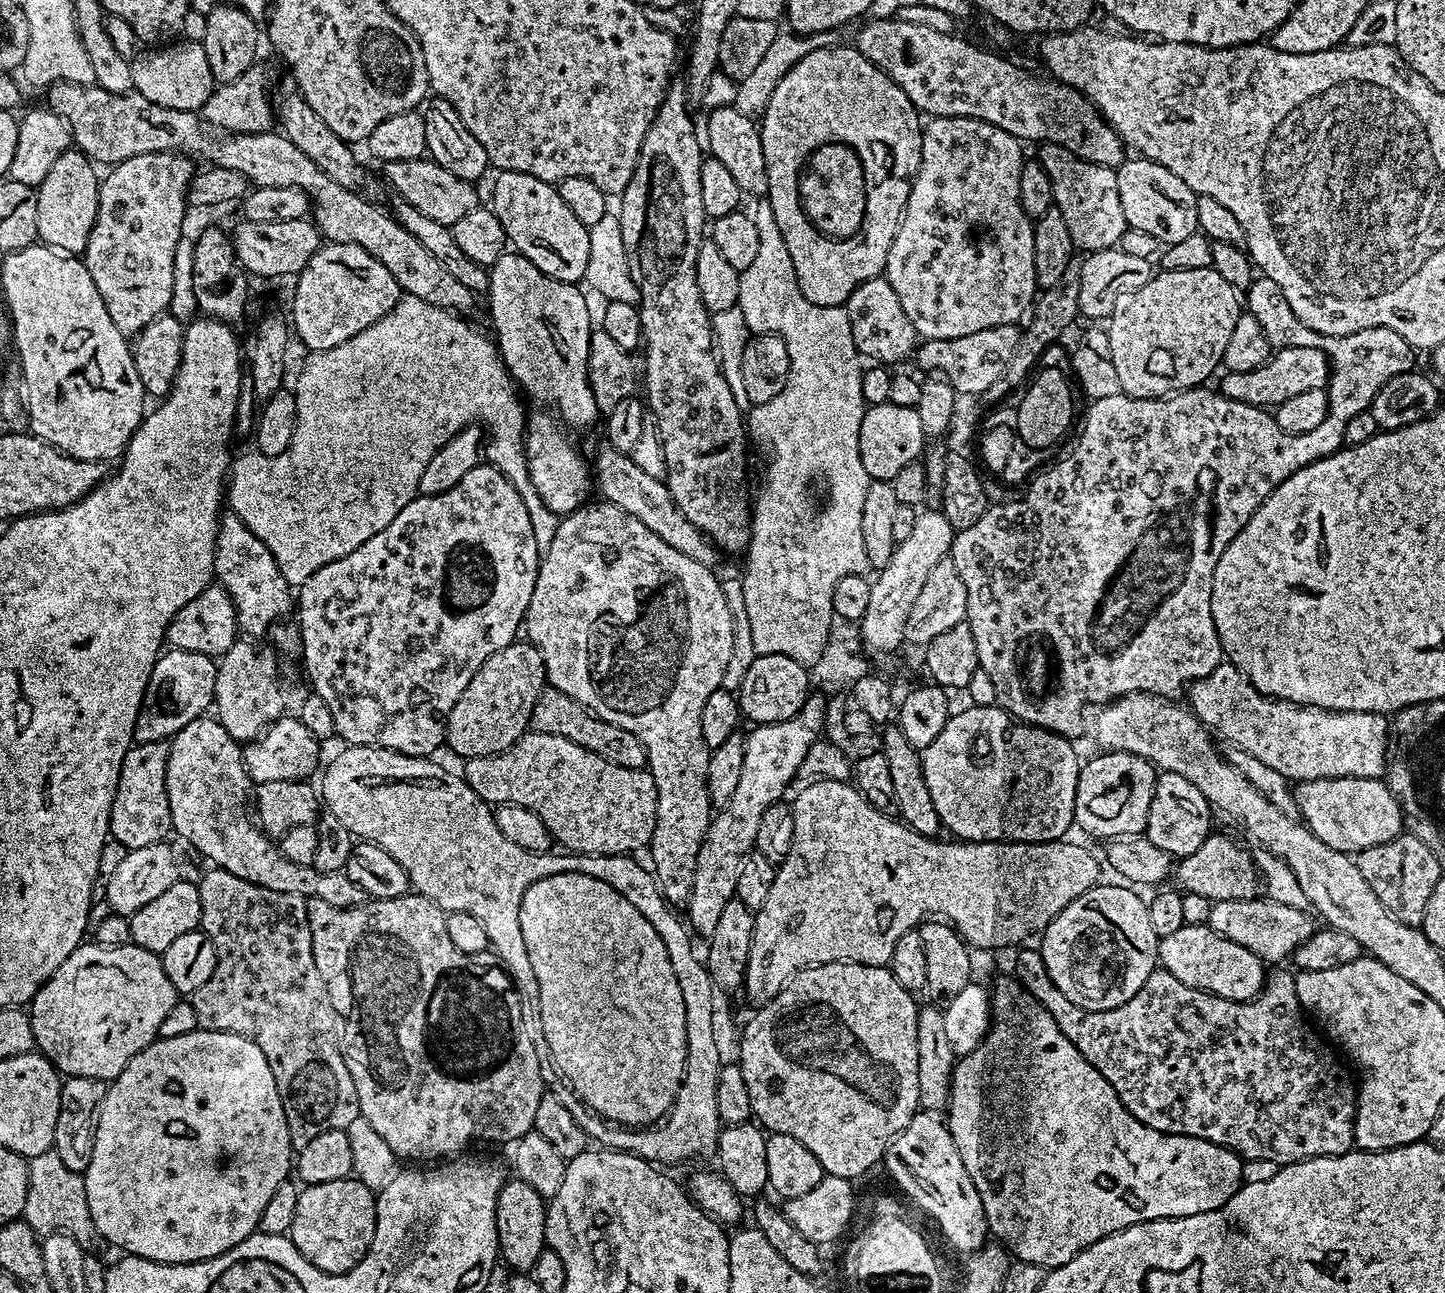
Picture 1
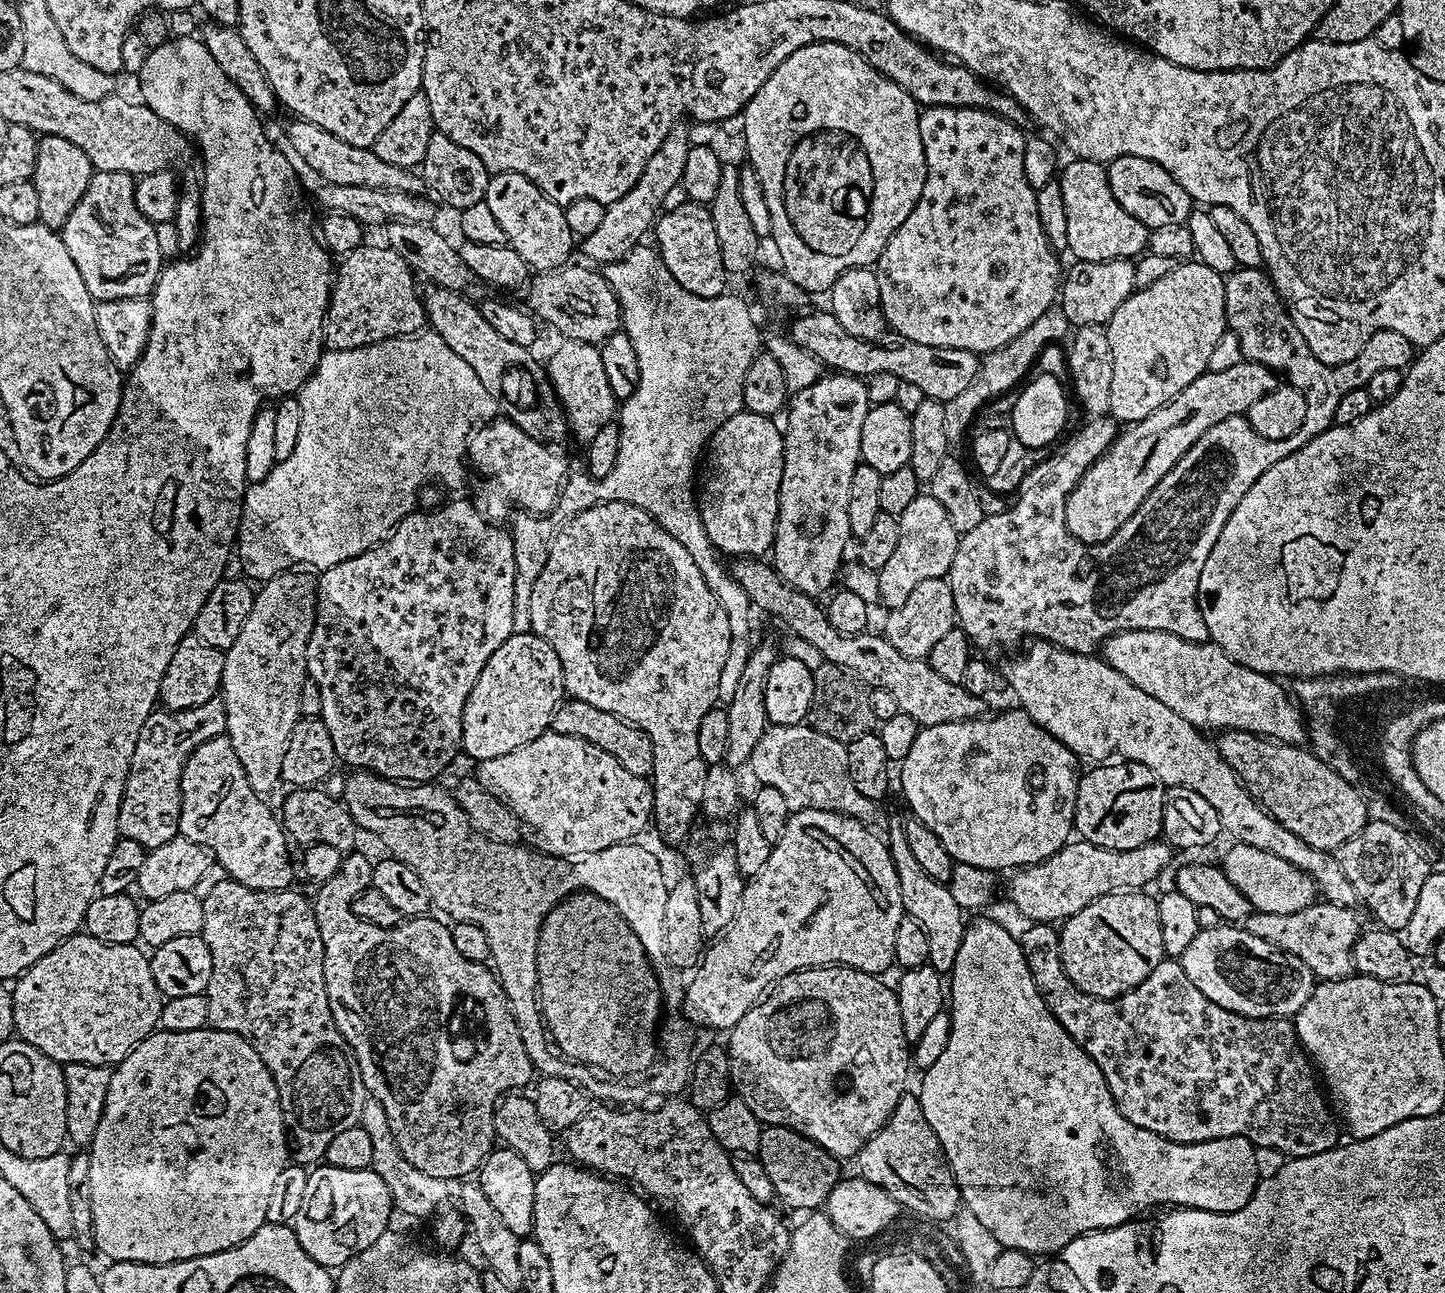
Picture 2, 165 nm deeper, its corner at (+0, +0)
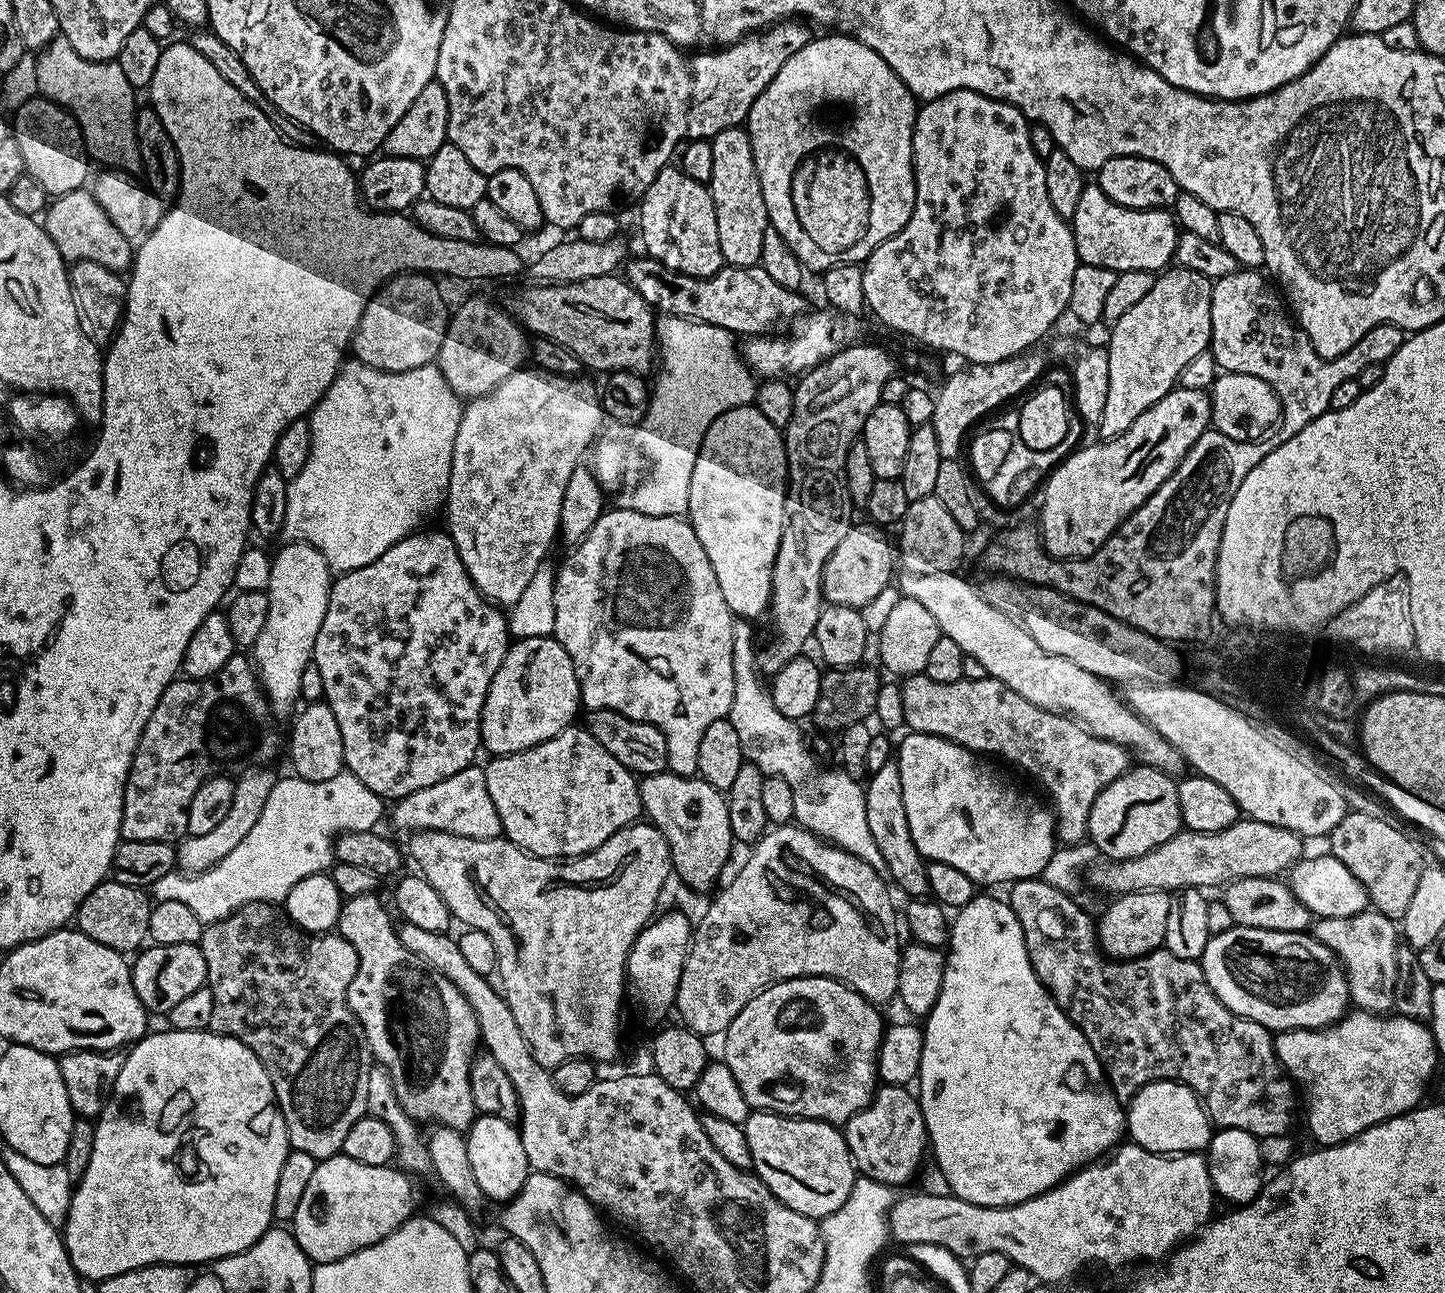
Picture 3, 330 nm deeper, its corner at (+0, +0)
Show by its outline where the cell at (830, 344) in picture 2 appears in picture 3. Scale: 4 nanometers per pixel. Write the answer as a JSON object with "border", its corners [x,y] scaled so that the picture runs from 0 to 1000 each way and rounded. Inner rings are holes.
{"border":[[[435,200],[430,207],[431,216],[452,240],[460,244],[484,247],[487,251],[497,252],[510,261],[520,261],[539,258],[560,241],[558,234],[554,230],[552,224],[538,221],[538,218],[536,218],[536,215],[533,215],[533,212],[525,206],[502,206],[493,213],[478,213],[464,209],[464,206],[455,201],[445,200]]]}

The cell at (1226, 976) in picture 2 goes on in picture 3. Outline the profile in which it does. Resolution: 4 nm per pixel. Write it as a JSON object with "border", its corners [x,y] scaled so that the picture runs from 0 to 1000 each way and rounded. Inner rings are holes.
{"border":[[[853,716],[847,722],[837,723],[830,746],[837,766],[854,784],[865,787],[883,798],[894,795],[918,795],[924,792],[934,780],[933,755],[930,746],[921,735],[905,721],[885,721],[873,718]]]}

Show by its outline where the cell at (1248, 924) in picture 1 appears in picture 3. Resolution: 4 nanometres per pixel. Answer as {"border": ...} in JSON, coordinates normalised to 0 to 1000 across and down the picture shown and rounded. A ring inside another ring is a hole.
{"border":[[[945,704],[934,710],[913,709],[907,718],[907,723],[926,740],[933,755],[933,770],[942,783],[961,784],[966,773],[966,735],[967,732],[967,712],[959,707]]]}

